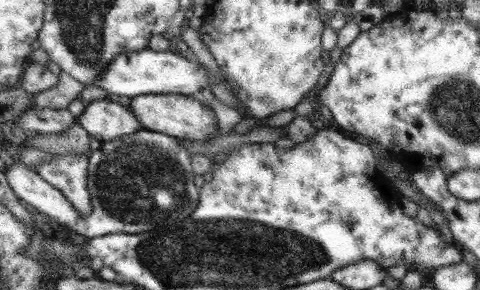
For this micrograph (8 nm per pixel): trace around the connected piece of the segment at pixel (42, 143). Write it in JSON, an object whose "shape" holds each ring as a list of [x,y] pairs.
{"shape":[[[74,118],[73,126],[66,131],[43,135],[37,133],[34,138],[21,141],[21,146],[37,148],[50,155],[86,156],[88,159],[92,156],[89,133],[82,129],[77,118]]]}

